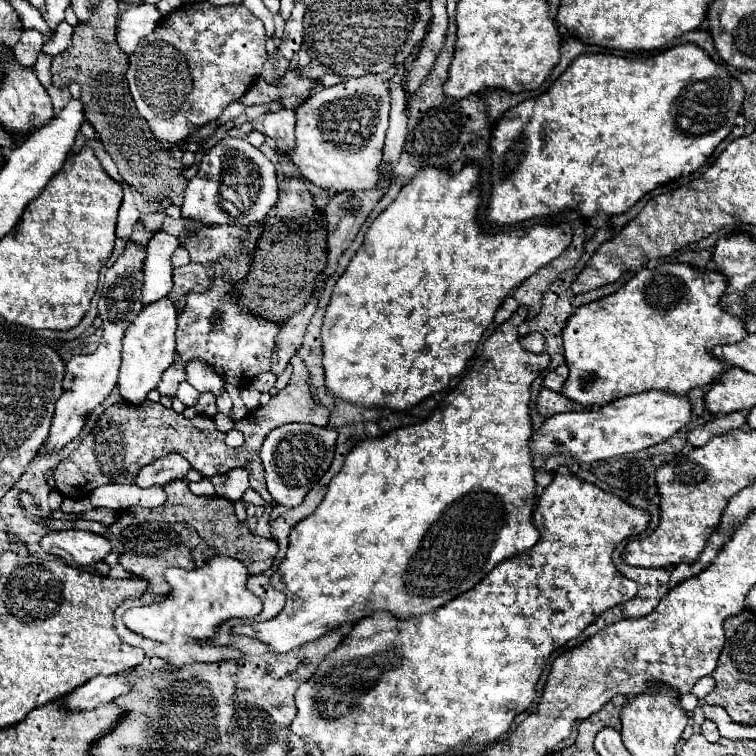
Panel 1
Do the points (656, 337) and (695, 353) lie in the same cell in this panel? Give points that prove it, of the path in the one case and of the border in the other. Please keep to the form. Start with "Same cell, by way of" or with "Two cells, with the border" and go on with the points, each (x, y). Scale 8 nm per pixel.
Same cell, by way of (676, 342)

